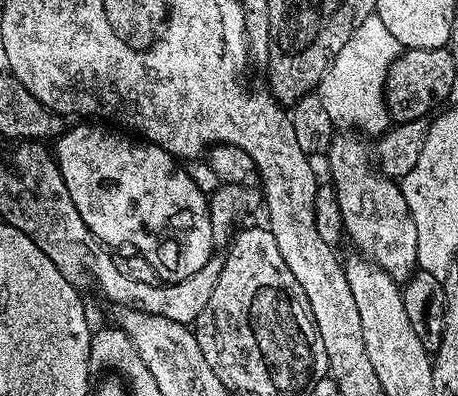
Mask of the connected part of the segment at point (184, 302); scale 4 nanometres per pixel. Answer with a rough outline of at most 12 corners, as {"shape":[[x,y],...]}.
{"shape":[[213,254],[192,276],[166,285],[120,272],[113,257],[90,272],[112,301],[189,325],[223,271]]}

